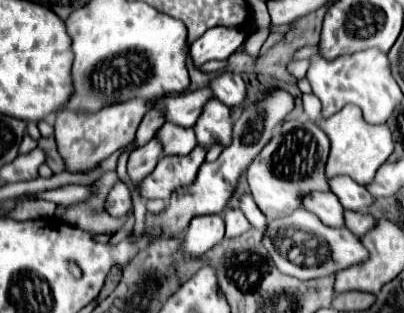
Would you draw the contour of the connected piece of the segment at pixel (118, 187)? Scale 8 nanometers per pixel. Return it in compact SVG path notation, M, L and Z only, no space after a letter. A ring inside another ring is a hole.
M116 181L106 199L106 211L112 217L122 217L132 209L132 189L124 181Z

